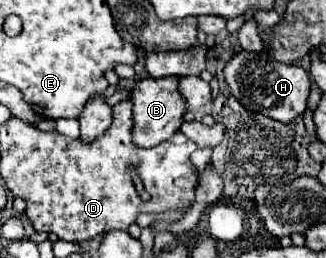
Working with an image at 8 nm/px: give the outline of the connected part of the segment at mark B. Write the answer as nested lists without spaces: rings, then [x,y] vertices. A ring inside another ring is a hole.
[[[141,79],[131,91],[133,103],[133,143],[137,147],[155,147],[179,131],[183,123],[185,99],[177,91],[179,79]]]

